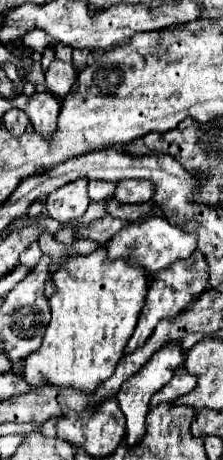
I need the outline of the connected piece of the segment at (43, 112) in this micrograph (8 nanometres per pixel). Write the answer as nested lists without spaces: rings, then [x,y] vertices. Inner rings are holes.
[[[35,92],[33,96],[21,94],[21,110],[29,116],[33,128],[49,138],[49,134],[57,128],[59,114],[59,98],[51,92]]]

